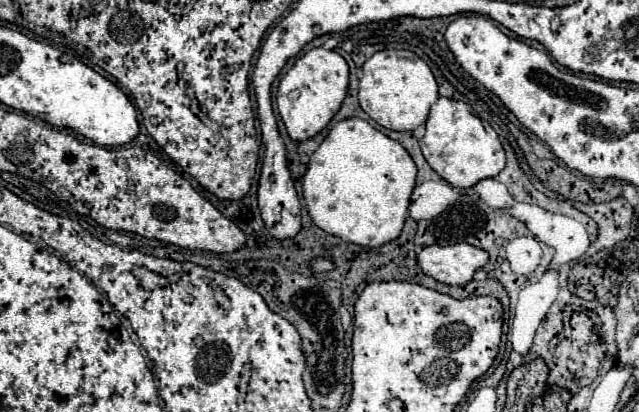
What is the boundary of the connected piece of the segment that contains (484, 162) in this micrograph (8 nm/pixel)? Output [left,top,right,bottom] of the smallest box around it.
[420,97,506,189]

